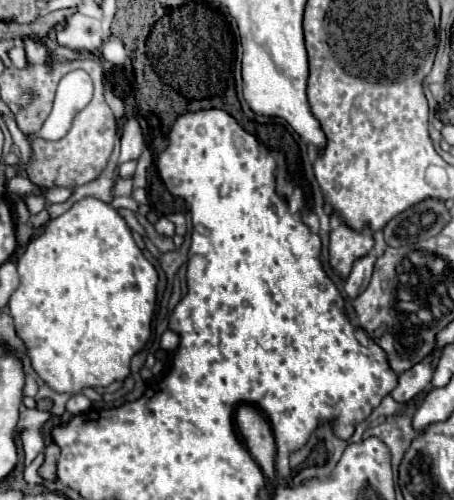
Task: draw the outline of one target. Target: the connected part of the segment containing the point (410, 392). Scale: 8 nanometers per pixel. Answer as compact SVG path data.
M431 357L431 359L427 359L427 361L419 363L419 365L415 365L413 369L405 371L399 377L397 387L391 391L393 399L399 401L399 403L405 403L405 401L413 399L415 395L419 395L431 383L431 375L433 375L433 369L435 369L433 361L435 359Z

